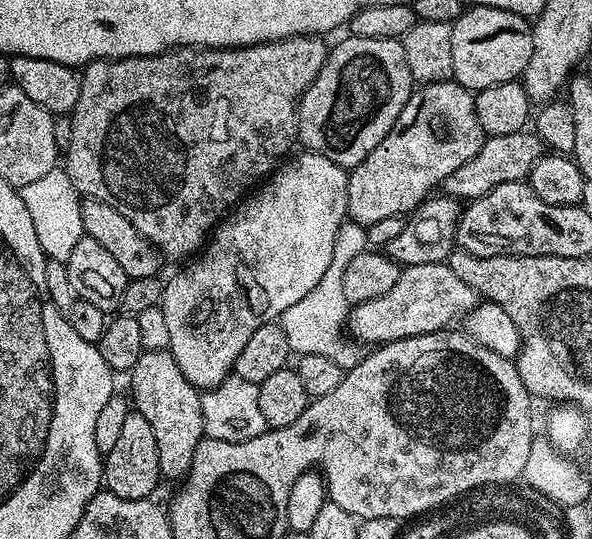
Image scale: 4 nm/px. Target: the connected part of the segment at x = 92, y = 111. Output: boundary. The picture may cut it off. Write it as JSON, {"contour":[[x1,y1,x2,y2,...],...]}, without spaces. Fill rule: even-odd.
{"contour":[[296,35,290,39,260,43,254,47,174,47,161,55,97,59,93,63,86,63,81,76,81,96,71,112,71,149,63,155,63,168,74,183,77,194,98,199,119,209,119,213,123,213,123,217,127,217,127,221,131,221,131,225,135,225,135,229,139,229,139,233,143,233,143,237,147,237,147,241,151,241,162,256,169,258,170,255,173,259,181,259,184,255,192,256,200,252,227,212,236,208,246,192,260,184,282,162,283,157,294,150,293,143,295,147,298,142,297,104,301,102,301,95,309,88,311,81,319,77,319,69,323,69,325,58,330,52,330,48,325,47,325,42,324,38,315,35]]}

